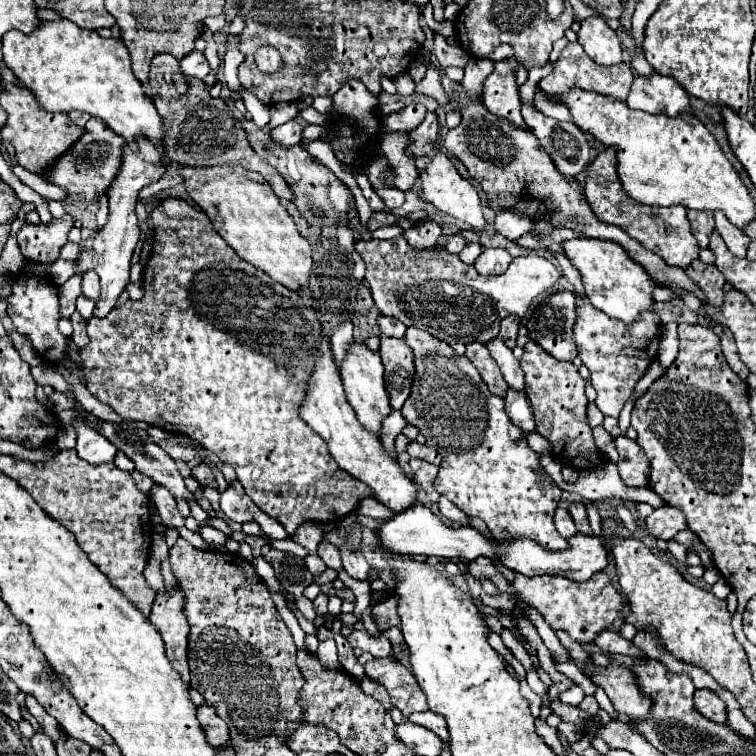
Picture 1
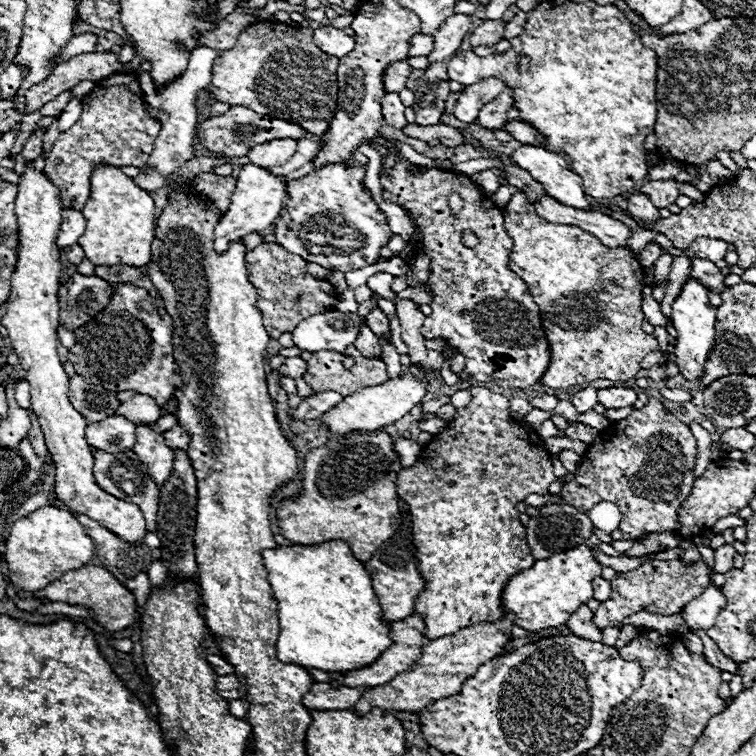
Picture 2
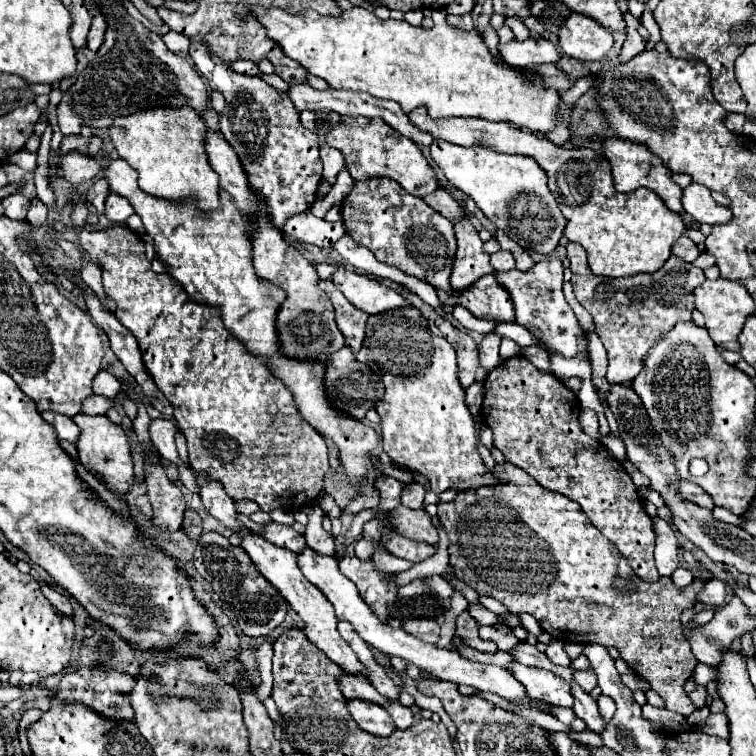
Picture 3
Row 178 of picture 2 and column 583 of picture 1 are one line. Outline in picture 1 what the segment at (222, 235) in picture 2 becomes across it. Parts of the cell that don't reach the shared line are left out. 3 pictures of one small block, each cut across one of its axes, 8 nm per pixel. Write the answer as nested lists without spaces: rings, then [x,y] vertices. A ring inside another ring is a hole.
[[[574,238],[564,240],[562,250],[572,266],[582,274],[586,296],[594,308],[602,310],[610,318],[618,318],[626,324],[634,322],[642,310],[652,310],[652,290],[656,284],[650,280],[646,270],[632,262],[628,254],[616,242],[594,240],[594,238]]]

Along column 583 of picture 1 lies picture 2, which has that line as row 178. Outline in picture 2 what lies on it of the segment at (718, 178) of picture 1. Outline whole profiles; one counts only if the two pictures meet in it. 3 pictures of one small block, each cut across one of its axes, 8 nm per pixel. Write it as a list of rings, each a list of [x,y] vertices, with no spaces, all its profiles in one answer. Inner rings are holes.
[[[100,166],[90,176],[90,198],[84,206],[84,220],[86,220],[86,232],[80,236],[78,244],[82,246],[86,258],[96,266],[114,266],[114,264],[126,264],[126,266],[146,266],[150,262],[152,250],[150,244],[154,240],[154,200],[148,196],[148,192],[140,190],[130,176],[126,176],[120,168],[114,166]]]

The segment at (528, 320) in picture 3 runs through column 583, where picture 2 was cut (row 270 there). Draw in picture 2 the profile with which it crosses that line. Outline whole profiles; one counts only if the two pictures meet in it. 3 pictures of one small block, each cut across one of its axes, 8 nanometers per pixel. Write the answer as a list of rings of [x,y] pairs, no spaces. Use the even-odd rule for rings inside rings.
[[[328,164],[328,166],[324,166],[322,170],[316,170],[316,172],[308,174],[308,176],[302,176],[302,178],[298,178],[298,180],[290,180],[290,182],[288,182],[288,200],[286,200],[286,204],[284,204],[284,212],[280,212],[278,220],[274,222],[276,244],[282,244],[282,248],[284,248],[286,252],[292,252],[292,254],[304,258],[306,262],[314,262],[314,264],[318,264],[318,266],[322,266],[322,268],[326,268],[326,270],[330,270],[330,272],[334,272],[334,270],[350,272],[350,270],[358,270],[358,268],[376,264],[376,260],[378,260],[378,256],[380,256],[380,246],[388,244],[392,232],[390,232],[390,228],[388,228],[388,222],[386,222],[384,214],[378,212],[376,202],[374,202],[368,194],[362,192],[362,180],[364,180],[364,170],[362,170],[358,164],[354,164],[352,168],[350,168],[350,166],[342,166],[342,164]]]

